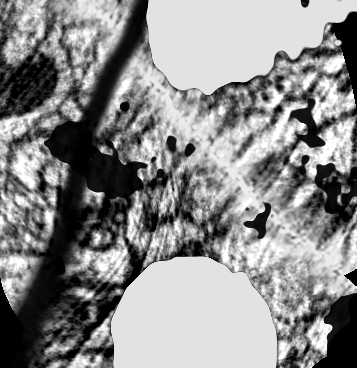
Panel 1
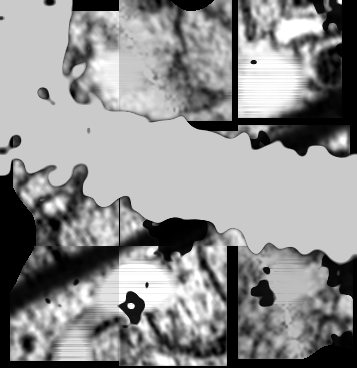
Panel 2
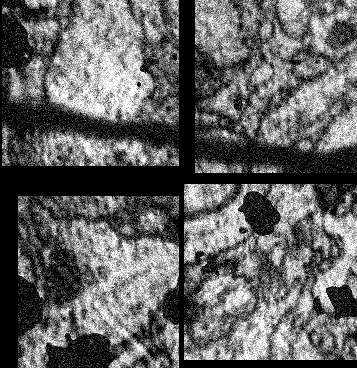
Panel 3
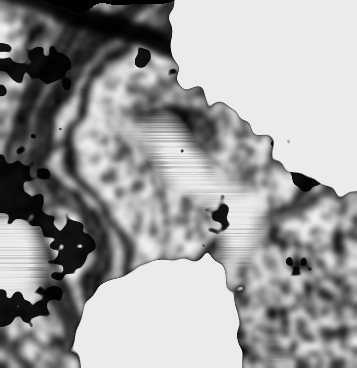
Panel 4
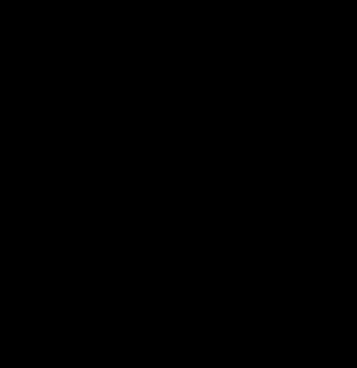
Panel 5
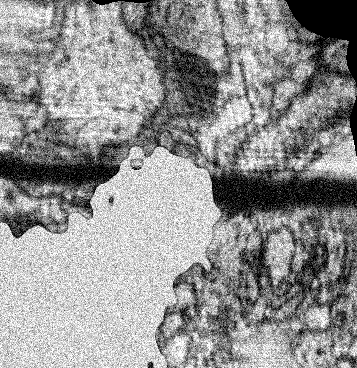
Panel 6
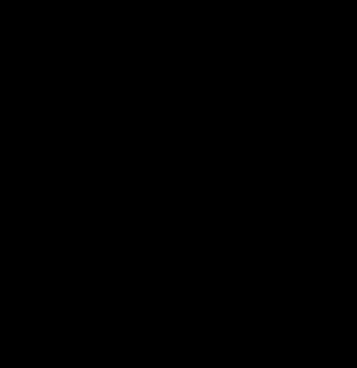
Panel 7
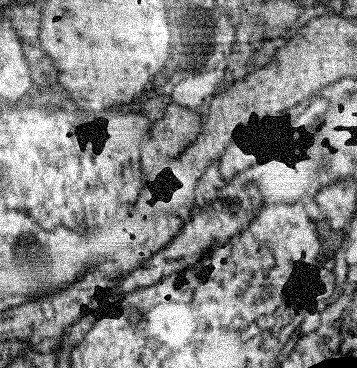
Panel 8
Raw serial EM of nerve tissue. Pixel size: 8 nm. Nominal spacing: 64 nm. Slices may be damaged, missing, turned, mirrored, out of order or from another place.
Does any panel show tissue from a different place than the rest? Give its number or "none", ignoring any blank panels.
4

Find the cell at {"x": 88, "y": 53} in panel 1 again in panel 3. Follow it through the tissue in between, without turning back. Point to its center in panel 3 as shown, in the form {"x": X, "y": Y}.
{"x": 42, "y": 37}

